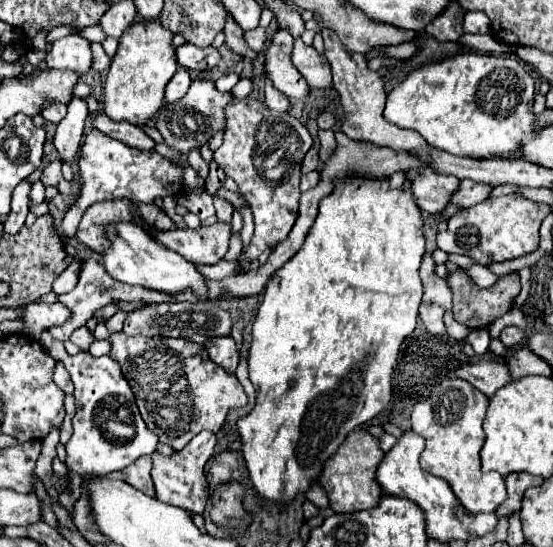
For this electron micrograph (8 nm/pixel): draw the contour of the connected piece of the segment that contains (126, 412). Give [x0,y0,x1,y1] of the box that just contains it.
[40,331,158,477]

